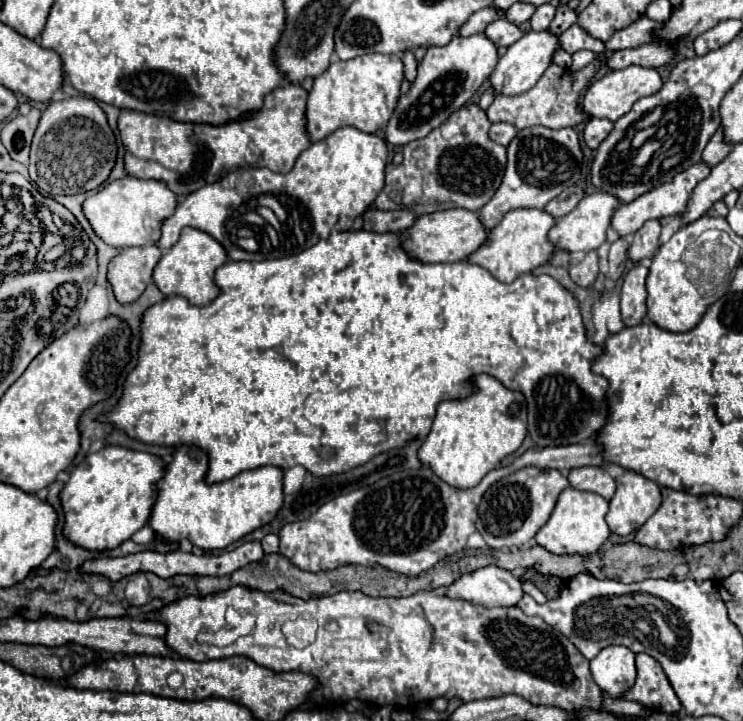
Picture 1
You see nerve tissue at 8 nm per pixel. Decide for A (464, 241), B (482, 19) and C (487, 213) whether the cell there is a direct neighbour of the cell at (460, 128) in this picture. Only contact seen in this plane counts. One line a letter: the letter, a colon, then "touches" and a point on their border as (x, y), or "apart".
A: touches (450, 208)
B: apart
C: touches (501, 180)

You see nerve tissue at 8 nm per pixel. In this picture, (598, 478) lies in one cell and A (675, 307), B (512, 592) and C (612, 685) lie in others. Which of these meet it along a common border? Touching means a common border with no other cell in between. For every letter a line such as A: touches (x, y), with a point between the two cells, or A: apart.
A: apart
B: apart
C: apart

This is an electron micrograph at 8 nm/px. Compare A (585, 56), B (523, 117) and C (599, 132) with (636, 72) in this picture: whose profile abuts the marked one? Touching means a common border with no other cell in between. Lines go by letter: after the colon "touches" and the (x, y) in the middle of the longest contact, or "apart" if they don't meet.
A: apart
B: touches (582, 96)
C: touches (603, 117)

